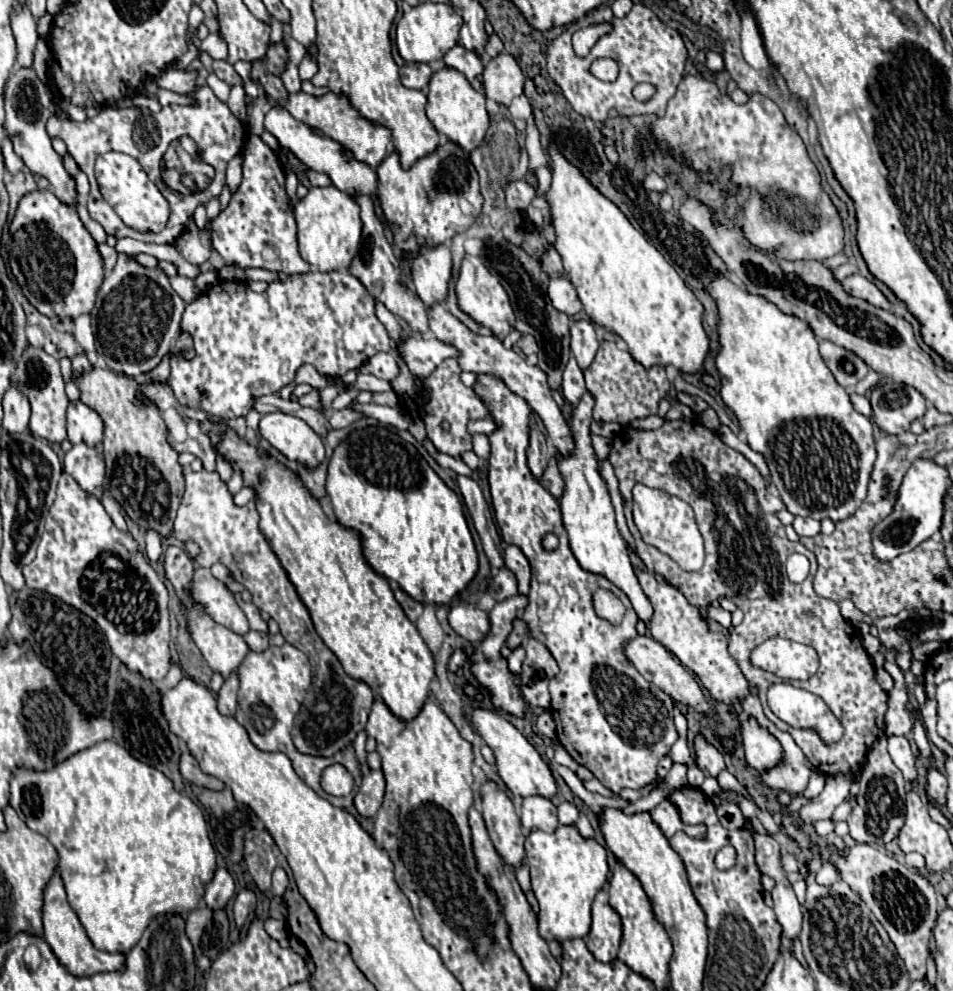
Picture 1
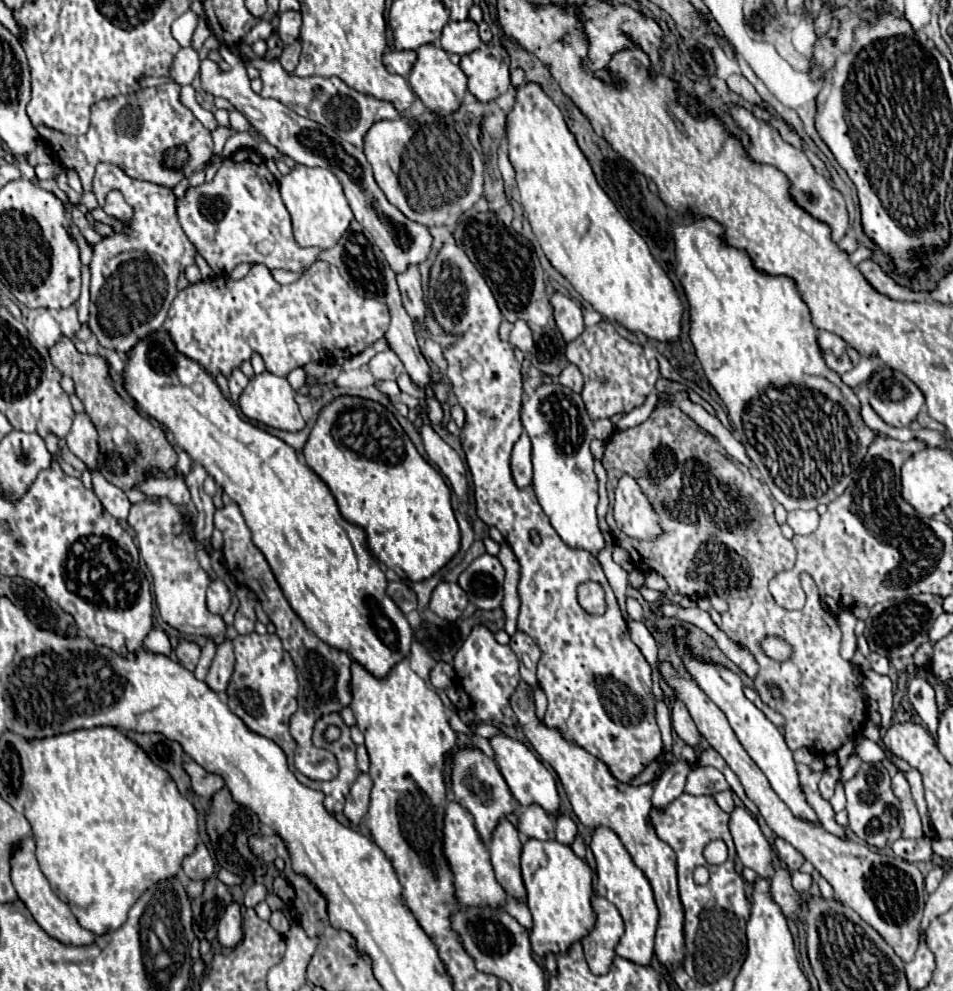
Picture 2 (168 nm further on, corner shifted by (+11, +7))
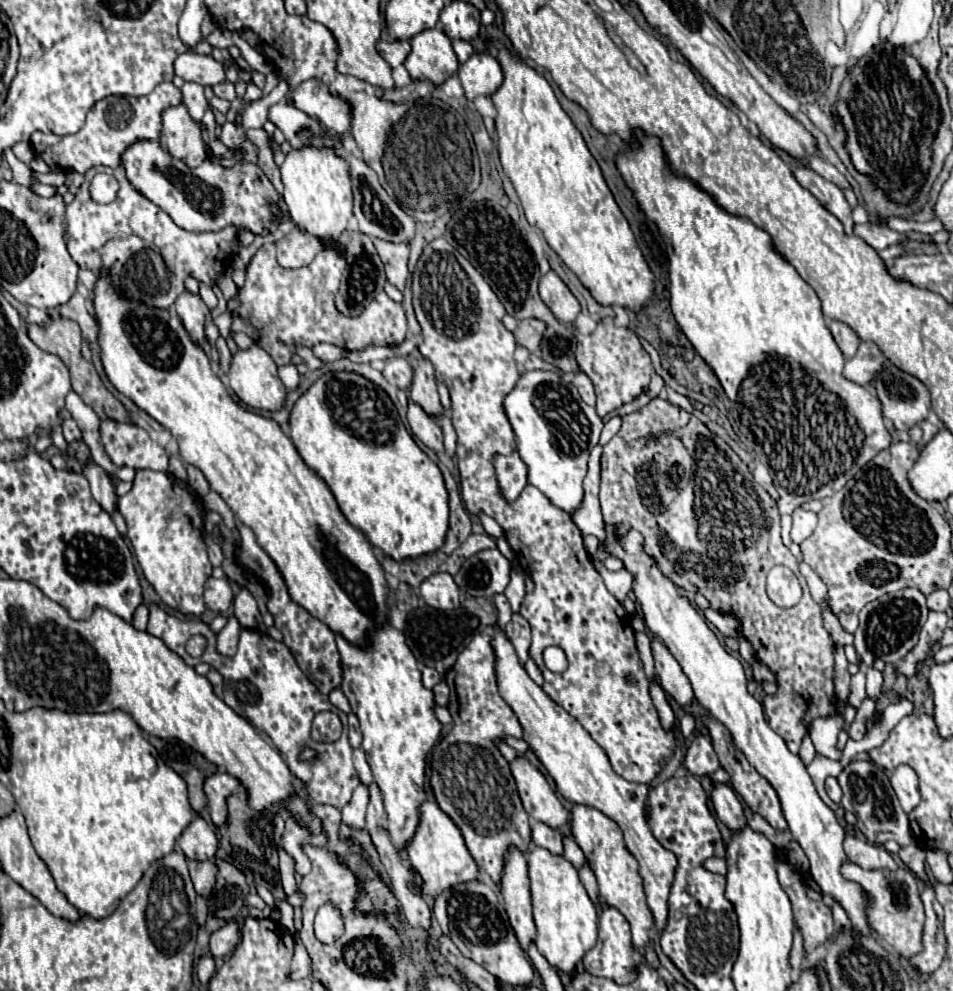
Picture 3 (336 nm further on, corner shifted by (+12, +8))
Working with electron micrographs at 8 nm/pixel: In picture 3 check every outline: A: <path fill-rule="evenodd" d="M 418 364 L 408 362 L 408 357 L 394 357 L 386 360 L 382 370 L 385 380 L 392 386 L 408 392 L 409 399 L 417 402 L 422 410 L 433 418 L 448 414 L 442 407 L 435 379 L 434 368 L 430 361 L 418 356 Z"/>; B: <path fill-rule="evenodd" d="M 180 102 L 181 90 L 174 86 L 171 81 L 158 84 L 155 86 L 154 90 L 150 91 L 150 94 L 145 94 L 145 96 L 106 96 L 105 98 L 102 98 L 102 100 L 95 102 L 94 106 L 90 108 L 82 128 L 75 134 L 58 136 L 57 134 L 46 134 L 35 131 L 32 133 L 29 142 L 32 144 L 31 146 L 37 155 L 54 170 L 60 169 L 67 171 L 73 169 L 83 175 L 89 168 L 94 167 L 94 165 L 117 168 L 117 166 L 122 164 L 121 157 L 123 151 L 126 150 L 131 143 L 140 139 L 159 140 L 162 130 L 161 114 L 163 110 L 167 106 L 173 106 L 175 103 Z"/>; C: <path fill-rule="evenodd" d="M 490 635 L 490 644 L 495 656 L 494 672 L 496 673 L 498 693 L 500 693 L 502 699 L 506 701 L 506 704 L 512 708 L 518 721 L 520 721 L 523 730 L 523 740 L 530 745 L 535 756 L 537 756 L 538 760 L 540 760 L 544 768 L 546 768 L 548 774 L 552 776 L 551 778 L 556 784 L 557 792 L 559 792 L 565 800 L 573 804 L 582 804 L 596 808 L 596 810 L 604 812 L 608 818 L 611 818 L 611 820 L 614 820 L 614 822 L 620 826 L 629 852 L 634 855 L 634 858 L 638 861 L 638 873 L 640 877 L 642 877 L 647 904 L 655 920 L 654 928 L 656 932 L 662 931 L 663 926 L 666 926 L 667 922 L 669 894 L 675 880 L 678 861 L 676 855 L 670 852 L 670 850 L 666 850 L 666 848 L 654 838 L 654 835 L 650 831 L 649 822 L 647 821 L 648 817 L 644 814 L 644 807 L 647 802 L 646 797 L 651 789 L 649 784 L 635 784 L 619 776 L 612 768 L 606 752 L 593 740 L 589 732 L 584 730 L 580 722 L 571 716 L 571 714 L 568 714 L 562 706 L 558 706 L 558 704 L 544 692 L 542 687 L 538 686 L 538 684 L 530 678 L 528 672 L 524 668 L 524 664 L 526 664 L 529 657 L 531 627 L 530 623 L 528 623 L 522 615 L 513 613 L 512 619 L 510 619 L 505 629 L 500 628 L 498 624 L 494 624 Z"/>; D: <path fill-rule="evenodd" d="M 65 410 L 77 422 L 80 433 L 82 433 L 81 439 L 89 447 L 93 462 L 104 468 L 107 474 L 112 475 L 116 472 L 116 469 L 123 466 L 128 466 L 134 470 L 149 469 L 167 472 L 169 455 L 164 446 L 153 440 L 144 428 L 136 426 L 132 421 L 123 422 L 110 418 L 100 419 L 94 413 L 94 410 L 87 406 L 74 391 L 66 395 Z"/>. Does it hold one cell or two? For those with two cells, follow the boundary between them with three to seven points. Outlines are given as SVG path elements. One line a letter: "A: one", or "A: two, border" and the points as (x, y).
A: two, border (414, 362), (412, 365), (413, 377), (409, 391)
B: one
C: two, border (505, 629), (504, 632), (513, 646), (518, 660), (523, 665)
D: two, border (101, 419), (98, 422), (98, 440), (109, 460), (117, 468)

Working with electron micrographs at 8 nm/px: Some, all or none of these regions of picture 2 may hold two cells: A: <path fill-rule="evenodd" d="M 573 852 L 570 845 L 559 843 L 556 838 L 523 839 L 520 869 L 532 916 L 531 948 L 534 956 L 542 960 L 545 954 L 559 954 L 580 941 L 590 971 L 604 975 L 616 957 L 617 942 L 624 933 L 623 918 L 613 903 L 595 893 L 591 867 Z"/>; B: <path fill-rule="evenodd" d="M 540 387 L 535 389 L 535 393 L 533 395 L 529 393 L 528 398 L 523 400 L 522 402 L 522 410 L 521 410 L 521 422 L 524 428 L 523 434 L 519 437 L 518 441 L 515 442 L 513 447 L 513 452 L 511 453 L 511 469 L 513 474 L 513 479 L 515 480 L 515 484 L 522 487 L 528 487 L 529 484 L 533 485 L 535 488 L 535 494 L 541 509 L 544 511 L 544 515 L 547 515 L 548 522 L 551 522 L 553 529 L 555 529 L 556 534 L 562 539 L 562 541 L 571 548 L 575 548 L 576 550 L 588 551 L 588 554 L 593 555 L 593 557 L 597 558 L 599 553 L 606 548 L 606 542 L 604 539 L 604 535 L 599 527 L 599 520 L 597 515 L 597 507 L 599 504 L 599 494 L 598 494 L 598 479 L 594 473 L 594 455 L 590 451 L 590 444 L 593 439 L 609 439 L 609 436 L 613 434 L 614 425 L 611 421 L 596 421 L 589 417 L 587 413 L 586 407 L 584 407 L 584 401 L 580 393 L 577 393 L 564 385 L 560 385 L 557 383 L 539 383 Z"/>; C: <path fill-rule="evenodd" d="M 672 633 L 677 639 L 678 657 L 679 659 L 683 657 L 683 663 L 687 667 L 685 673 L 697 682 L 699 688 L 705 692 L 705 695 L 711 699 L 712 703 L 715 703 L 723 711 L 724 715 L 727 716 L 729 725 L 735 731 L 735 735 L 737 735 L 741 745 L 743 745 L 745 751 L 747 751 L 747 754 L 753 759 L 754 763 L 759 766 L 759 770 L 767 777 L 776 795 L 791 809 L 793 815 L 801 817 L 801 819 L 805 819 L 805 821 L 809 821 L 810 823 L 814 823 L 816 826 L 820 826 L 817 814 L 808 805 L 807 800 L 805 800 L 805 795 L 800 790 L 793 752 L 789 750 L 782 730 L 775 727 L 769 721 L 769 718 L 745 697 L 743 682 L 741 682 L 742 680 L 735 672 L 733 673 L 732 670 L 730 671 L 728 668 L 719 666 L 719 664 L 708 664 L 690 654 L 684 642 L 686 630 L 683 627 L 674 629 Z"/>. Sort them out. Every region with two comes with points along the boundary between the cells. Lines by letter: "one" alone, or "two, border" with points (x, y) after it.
A: two, border (595, 893), (590, 900), (591, 909), (594, 913), (594, 922), (587, 933), (579, 940)
B: two, border (524, 432), (529, 437), (531, 443), (532, 483)
C: one

